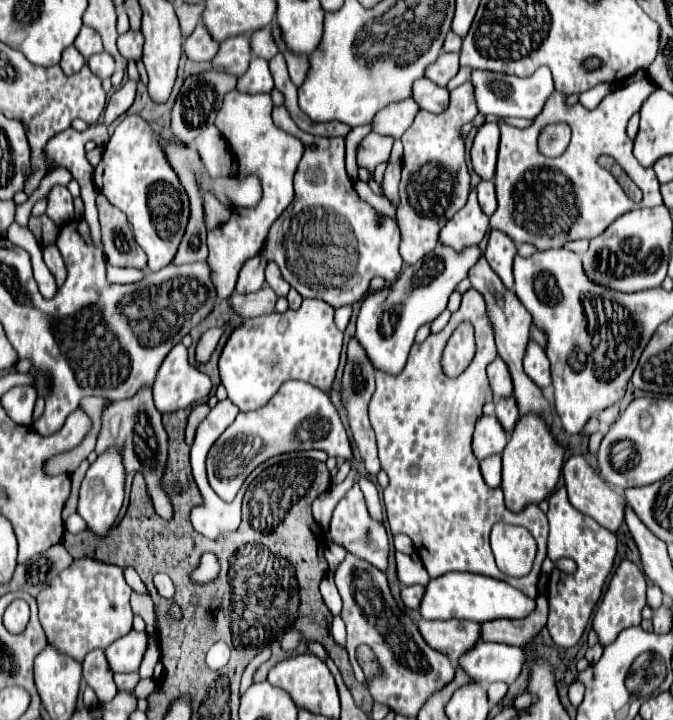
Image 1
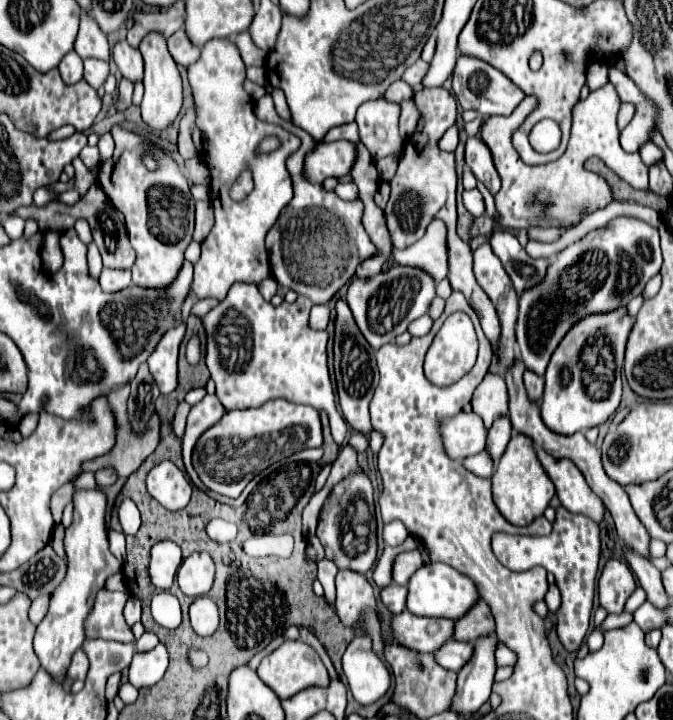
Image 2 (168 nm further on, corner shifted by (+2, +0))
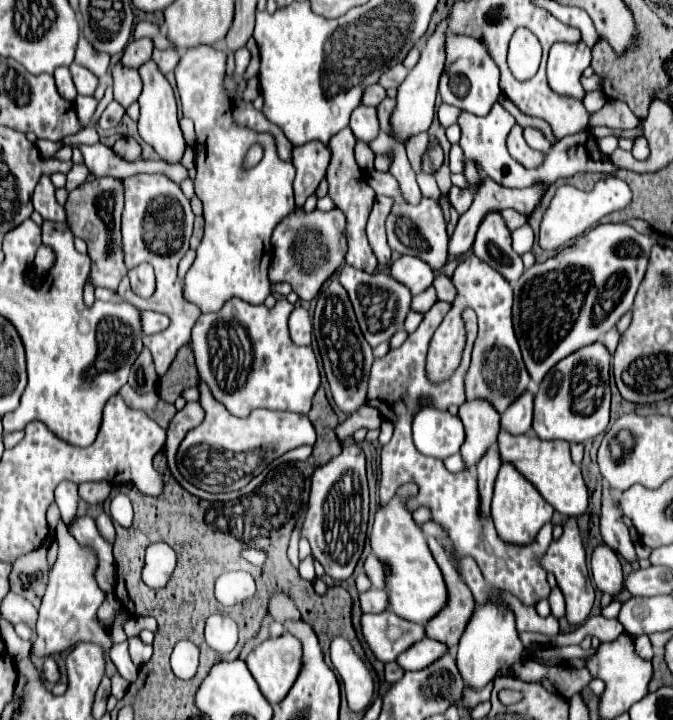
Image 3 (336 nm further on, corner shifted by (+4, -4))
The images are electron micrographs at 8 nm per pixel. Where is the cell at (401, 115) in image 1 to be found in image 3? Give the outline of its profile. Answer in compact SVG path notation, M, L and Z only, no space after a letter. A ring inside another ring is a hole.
M358 106L350 116L350 128L352 128L356 140L370 144L380 132L376 108L374 106Z

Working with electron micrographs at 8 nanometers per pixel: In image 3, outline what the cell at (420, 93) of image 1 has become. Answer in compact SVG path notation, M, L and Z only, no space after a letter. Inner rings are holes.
M374 84L374 86L366 88L366 96L362 98L362 104L366 104L366 106L378 106L384 98L386 98L386 90L380 84Z

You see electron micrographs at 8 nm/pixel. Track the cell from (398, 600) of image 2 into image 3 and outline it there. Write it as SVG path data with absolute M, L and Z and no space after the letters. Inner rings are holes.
M368 590L364 594L360 594L360 606L362 606L362 612L372 612L372 614L378 614L378 612L384 612L388 610L388 594L384 590Z

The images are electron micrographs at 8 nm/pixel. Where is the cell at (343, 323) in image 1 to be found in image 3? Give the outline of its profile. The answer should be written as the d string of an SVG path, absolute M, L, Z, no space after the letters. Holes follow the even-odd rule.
M304 306L300 308L300 312L296 310L294 314L290 314L290 338L300 346L312 342L312 316Z

